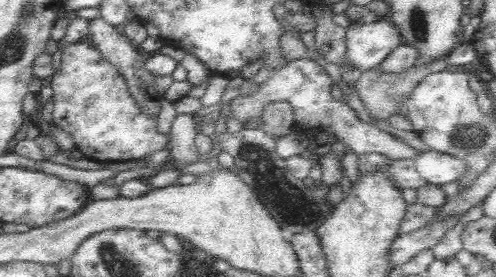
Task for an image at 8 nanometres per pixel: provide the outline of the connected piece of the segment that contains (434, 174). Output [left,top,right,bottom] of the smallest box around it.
[414,150,466,186]

